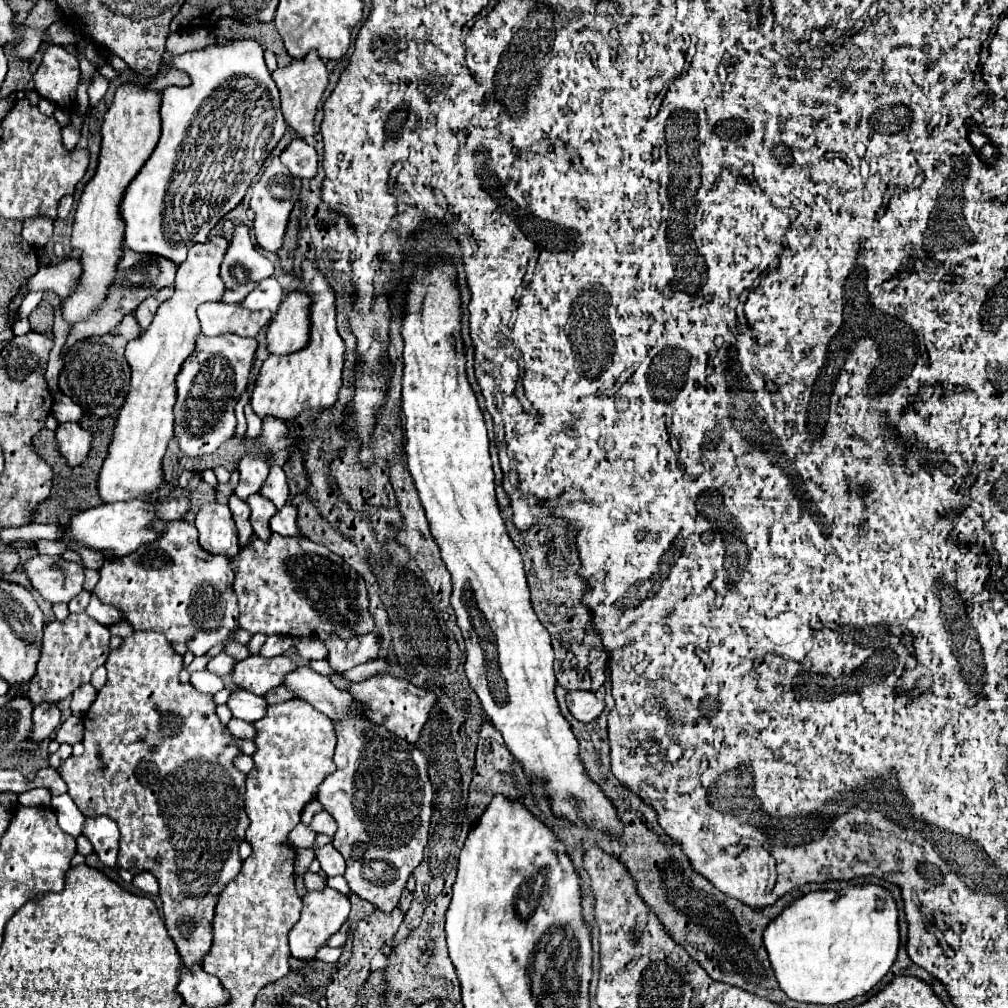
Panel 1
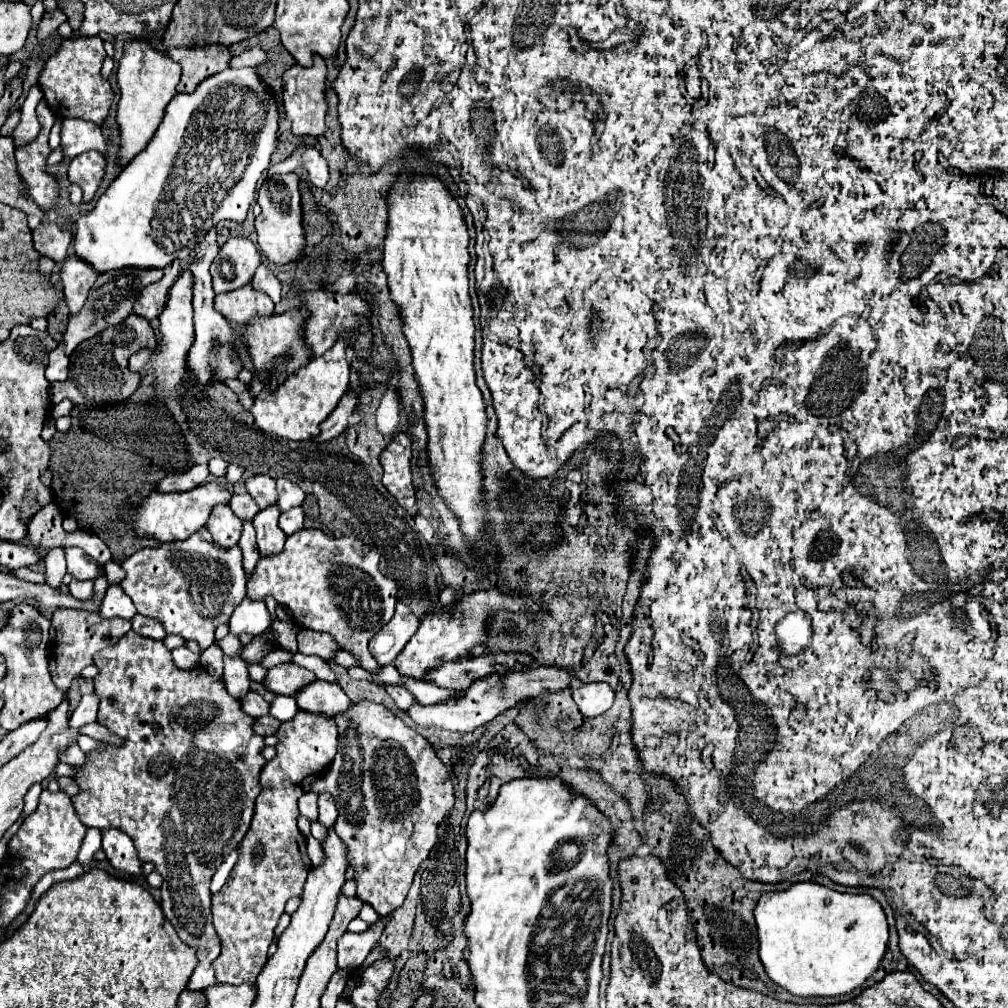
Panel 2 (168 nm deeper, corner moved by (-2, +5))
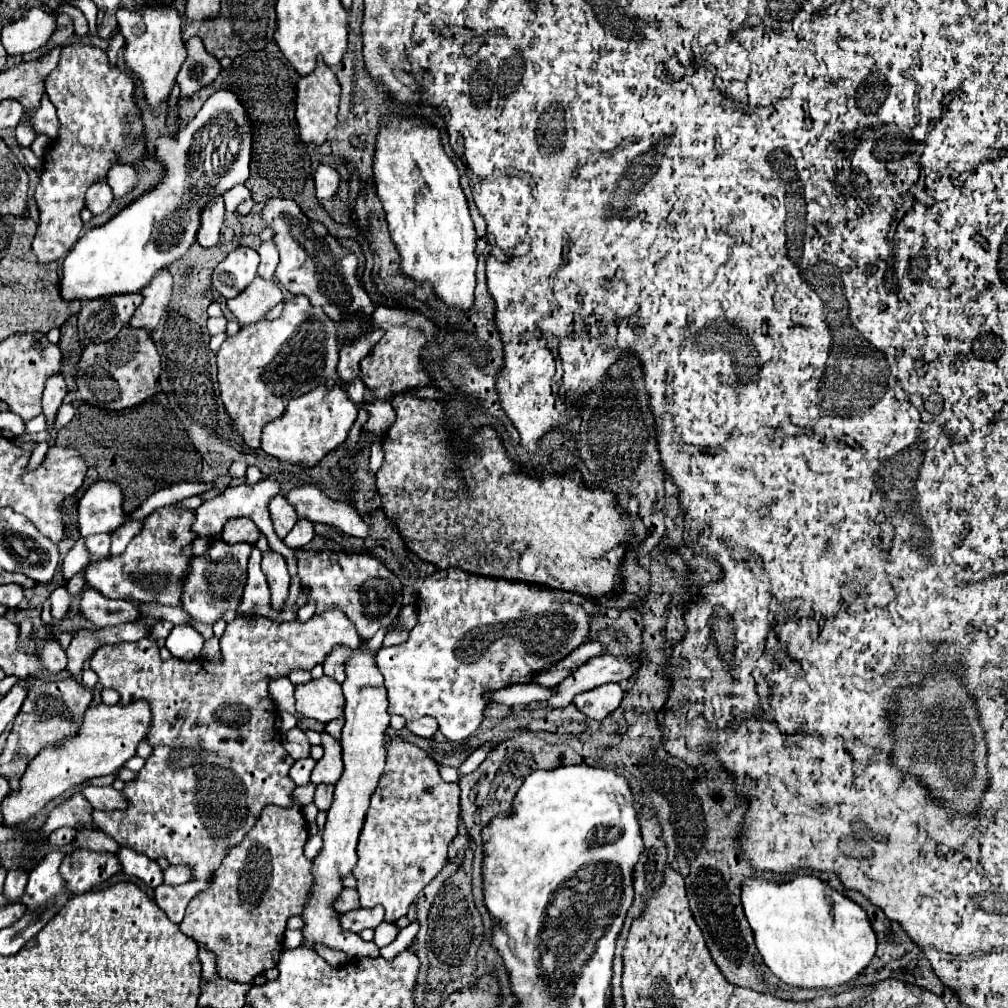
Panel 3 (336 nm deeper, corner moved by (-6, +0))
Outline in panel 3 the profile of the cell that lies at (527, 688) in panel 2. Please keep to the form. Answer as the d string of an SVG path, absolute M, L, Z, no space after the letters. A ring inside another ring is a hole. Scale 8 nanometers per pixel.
M608 654L590 658L578 670L574 670L570 676L564 678L548 700L530 702L524 706L524 710L534 712L534 710L542 710L542 708L568 706L576 694L582 694L582 692L592 690L602 684L620 682L620 680L634 676L638 666L640 666L640 658L634 658L632 662L624 662L624 658L608 658Z

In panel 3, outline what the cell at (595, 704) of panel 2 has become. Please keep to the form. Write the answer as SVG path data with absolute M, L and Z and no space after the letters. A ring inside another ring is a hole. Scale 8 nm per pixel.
M608 684L608 686L598 686L596 690L588 690L580 696L574 698L574 704L578 706L580 712L584 712L592 720L602 720L610 712L614 712L622 700L624 692L618 684Z

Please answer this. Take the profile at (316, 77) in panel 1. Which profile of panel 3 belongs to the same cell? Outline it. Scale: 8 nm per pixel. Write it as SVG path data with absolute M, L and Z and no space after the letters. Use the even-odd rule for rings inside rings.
M318 62L312 74L302 76L298 80L296 84L296 122L298 122L300 138L306 144L324 144L328 140L328 132L336 126L338 100L340 100L338 80L324 62Z

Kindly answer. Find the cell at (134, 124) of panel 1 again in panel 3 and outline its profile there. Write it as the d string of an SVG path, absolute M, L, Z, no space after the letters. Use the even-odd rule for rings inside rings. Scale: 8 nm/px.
M150 6L140 14L130 10L118 10L118 28L126 40L124 44L124 60L126 66L140 78L144 98L156 116L160 112L160 104L168 102L170 92L176 86L176 76L186 58L184 42L180 38L182 20L174 6Z

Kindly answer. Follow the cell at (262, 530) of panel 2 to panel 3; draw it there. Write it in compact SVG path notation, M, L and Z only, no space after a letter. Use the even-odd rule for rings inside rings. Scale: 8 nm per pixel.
M268 548L262 556L262 570L270 582L270 592L272 592L270 604L274 610L282 610L284 600L288 596L288 586L290 586L286 558L274 548Z

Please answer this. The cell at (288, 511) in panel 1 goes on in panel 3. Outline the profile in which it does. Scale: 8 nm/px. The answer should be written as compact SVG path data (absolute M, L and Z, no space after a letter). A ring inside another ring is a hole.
M300 518L284 538L284 544L288 548L300 548L300 546L306 546L312 538L314 538L314 524L306 518Z

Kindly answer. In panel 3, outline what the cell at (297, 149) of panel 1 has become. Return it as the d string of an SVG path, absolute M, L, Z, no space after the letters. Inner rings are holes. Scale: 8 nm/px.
M320 164L316 174L314 174L314 182L316 182L316 196L318 200L326 200L332 198L338 190L338 182L340 182L340 174L326 164Z

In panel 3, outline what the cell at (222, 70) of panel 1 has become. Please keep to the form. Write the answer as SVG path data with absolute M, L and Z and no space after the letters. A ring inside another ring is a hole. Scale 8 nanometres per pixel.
M218 90L216 94L212 94L186 126L182 126L174 134L164 134L156 140L154 160L162 166L160 182L148 188L144 194L140 194L134 202L122 208L106 224L90 228L74 244L74 248L62 264L62 296L66 300L94 300L108 294L138 292L154 278L156 272L160 272L174 260L182 258L196 240L202 210L206 208L208 200L214 196L222 196L230 188L244 184L248 180L252 144L252 120L240 98L230 90Z

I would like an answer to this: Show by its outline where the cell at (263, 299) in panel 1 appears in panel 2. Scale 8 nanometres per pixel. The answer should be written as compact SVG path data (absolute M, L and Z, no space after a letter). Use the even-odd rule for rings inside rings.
M260 263L260 267L256 269L254 277L252 277L252 287L258 291L264 291L266 295L270 295L270 299L274 303L280 303L280 281L276 279L276 275L266 267L266 263Z

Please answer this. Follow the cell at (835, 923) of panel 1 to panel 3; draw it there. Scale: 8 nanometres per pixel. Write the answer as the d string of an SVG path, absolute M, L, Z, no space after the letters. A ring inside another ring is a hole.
M798 876L786 884L746 880L742 906L764 964L792 988L846 986L866 970L876 954L878 938L868 914L816 876Z

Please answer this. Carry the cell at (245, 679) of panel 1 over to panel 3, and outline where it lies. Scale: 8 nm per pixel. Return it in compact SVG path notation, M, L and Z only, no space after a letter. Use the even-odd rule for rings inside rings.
M322 676L306 684L294 686L296 694L296 712L318 722L330 722L340 718L344 708L342 688L334 678Z

